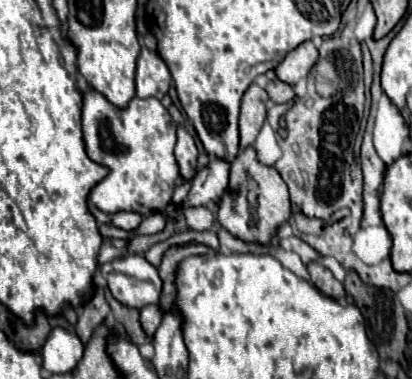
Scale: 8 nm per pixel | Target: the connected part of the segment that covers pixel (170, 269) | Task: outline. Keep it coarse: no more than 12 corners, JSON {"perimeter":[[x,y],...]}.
{"perimeter":[[194,244],[170,248],[158,268],[164,282],[162,310],[176,298],[176,270],[188,256],[208,252],[208,246]]}

